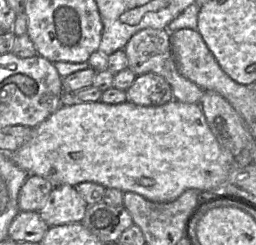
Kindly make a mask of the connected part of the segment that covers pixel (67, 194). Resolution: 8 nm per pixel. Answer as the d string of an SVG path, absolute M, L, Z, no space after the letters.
M54 185L44 206L38 211L50 226L81 222L88 204L79 194L75 185Z

